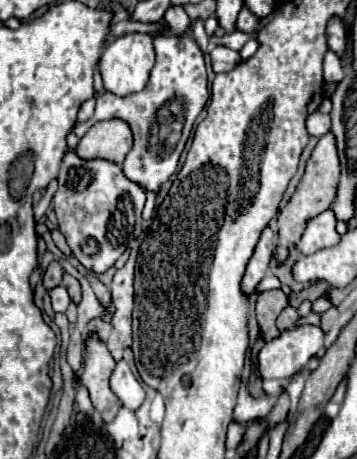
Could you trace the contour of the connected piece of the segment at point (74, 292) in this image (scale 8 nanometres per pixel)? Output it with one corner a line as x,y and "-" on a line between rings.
63,274
63,282
61,284
67,288
67,292
69,292
69,296
71,296
73,302
81,300
81,286
79,286
77,278
73,278
71,274

